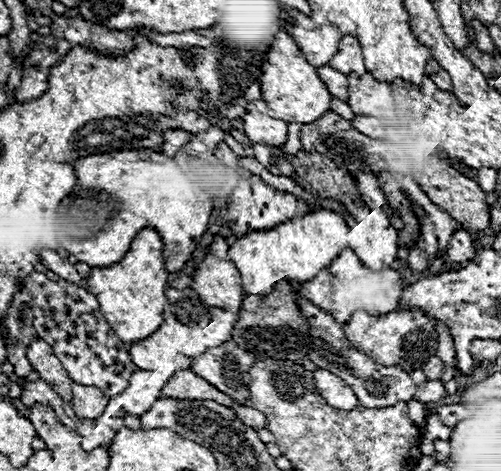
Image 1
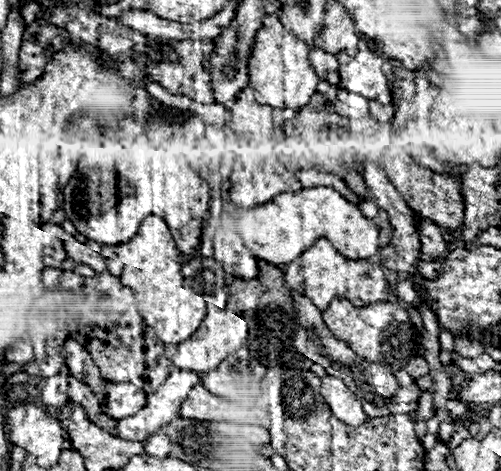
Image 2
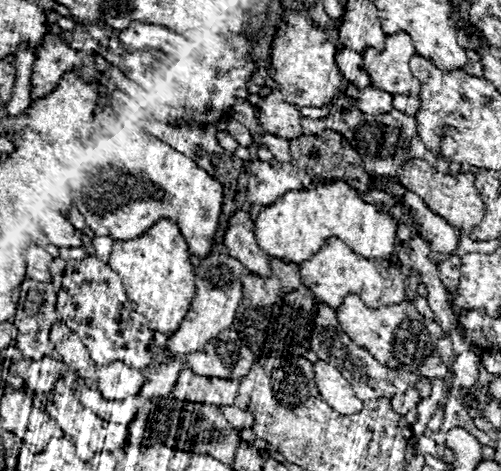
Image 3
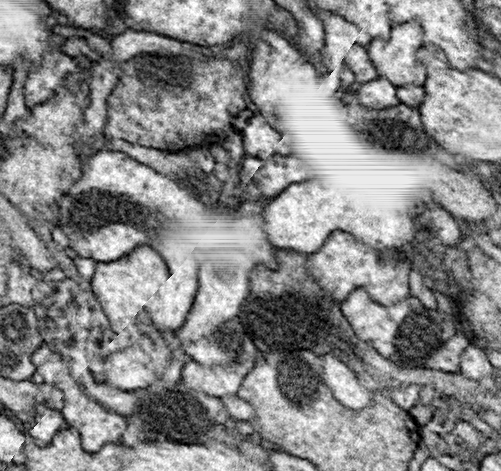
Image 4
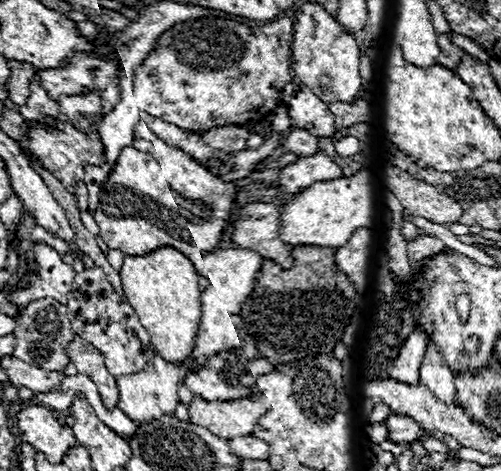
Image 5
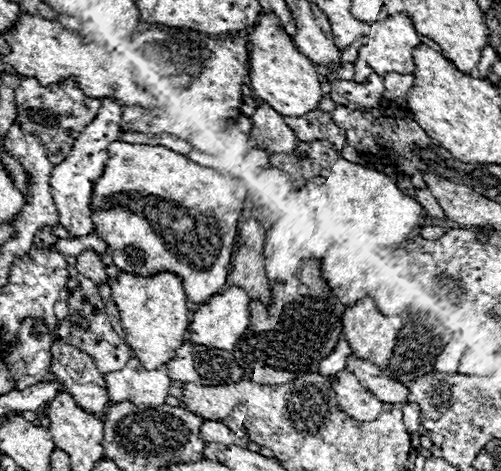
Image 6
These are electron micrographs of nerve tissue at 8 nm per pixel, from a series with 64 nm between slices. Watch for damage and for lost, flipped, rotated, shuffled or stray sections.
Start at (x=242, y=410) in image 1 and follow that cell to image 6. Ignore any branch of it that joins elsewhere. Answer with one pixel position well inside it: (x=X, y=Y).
(x=215, y=433)

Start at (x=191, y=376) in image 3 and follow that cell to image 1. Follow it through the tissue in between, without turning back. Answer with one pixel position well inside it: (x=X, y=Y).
(x=187, y=386)

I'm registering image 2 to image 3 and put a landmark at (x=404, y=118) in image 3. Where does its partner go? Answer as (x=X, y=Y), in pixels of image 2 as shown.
(x=378, y=122)

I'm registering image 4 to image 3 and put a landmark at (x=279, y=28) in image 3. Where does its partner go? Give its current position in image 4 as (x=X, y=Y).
(x=260, y=51)

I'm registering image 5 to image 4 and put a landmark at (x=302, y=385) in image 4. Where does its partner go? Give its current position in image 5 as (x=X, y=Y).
(x=318, y=394)

